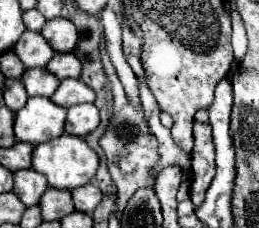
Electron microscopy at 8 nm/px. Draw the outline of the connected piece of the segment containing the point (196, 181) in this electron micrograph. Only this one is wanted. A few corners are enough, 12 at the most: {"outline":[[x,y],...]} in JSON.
{"outline":[[194,124],[190,200],[194,208],[216,173],[210,124]]}

